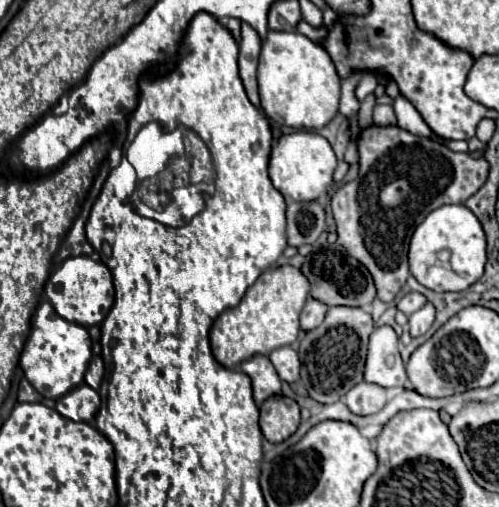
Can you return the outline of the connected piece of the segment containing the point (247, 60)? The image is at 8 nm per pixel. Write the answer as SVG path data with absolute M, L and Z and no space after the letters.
M246 23L242 25L242 43L240 43L240 55L238 55L238 69L240 69L240 79L242 79L242 83L244 83L244 89L246 89L246 93L248 93L248 99L250 99L250 103L260 111L260 113L264 113L262 111L262 107L260 107L260 97L258 97L258 87L256 87L256 67L258 67L258 55L260 55L260 37L256 35L256 31L252 31L252 27L248 27Z

